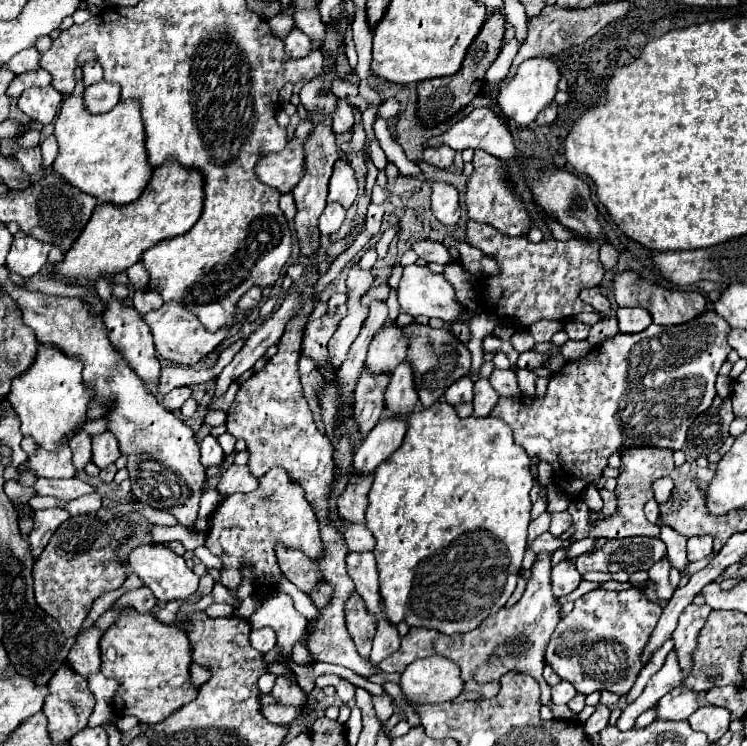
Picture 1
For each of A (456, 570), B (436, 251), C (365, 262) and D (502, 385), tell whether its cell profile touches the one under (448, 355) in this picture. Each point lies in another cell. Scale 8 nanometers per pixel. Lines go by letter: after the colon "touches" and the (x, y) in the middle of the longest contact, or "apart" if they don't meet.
A: touches (444, 392)
B: apart
C: apart
D: apart

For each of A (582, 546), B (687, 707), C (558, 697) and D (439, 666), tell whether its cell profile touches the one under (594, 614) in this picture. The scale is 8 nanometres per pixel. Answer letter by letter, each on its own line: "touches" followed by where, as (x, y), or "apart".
A: apart
B: apart
C: touches (570, 683)
D: apart

